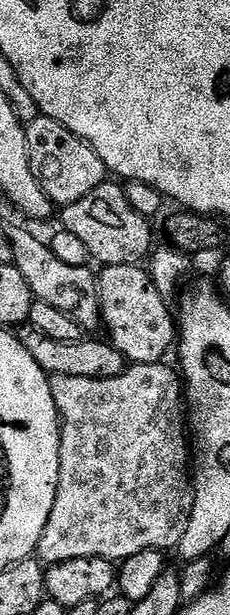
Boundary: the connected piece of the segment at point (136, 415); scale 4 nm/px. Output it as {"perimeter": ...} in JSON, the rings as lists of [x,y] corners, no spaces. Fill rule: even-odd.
{"perimeter":[[[166,361],[140,366],[131,364],[121,376],[113,376],[109,380],[50,375],[53,400],[59,413],[59,483],[57,484],[57,500],[53,500],[53,512],[49,512],[45,532],[41,532],[37,551],[40,562],[52,566],[61,564],[65,560],[107,558],[118,564],[129,556],[137,556],[137,552],[146,550],[170,552],[178,547],[181,536],[185,536],[185,528],[189,528],[195,487],[193,474],[189,469],[189,430],[185,425],[185,387],[181,381],[180,371],[174,365],[171,365],[172,367],[167,365]]]}

